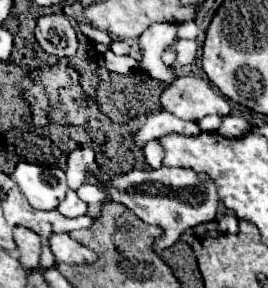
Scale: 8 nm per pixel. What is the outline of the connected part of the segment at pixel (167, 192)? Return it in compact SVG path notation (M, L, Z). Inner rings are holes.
M157 168L157 170L133 170L123 176L113 176L107 182L99 182L101 190L107 192L107 200L119 202L133 212L139 212L139 218L145 224L163 226L163 236L155 242L155 252L173 246L187 228L193 228L201 222L215 220L219 196L211 178L195 174L185 168Z

